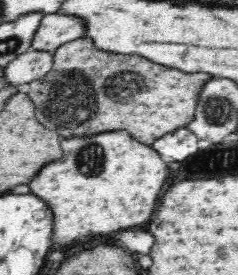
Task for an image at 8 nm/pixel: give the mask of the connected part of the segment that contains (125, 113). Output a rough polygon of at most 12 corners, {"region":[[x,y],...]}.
{"region":[[62,45],[24,90],[61,137],[151,145],[195,117],[207,73]]}

